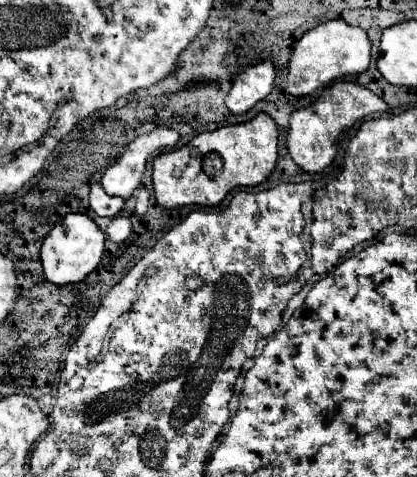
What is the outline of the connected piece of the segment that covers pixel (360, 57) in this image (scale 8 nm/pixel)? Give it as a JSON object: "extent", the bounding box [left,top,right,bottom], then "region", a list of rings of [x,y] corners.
{"extent":[287,19,371,97],"region":[[[333,19],[309,29],[295,45],[287,67],[289,95],[303,97],[331,85],[335,79],[359,75],[369,67],[371,43],[361,27],[351,27],[343,19]]]}

